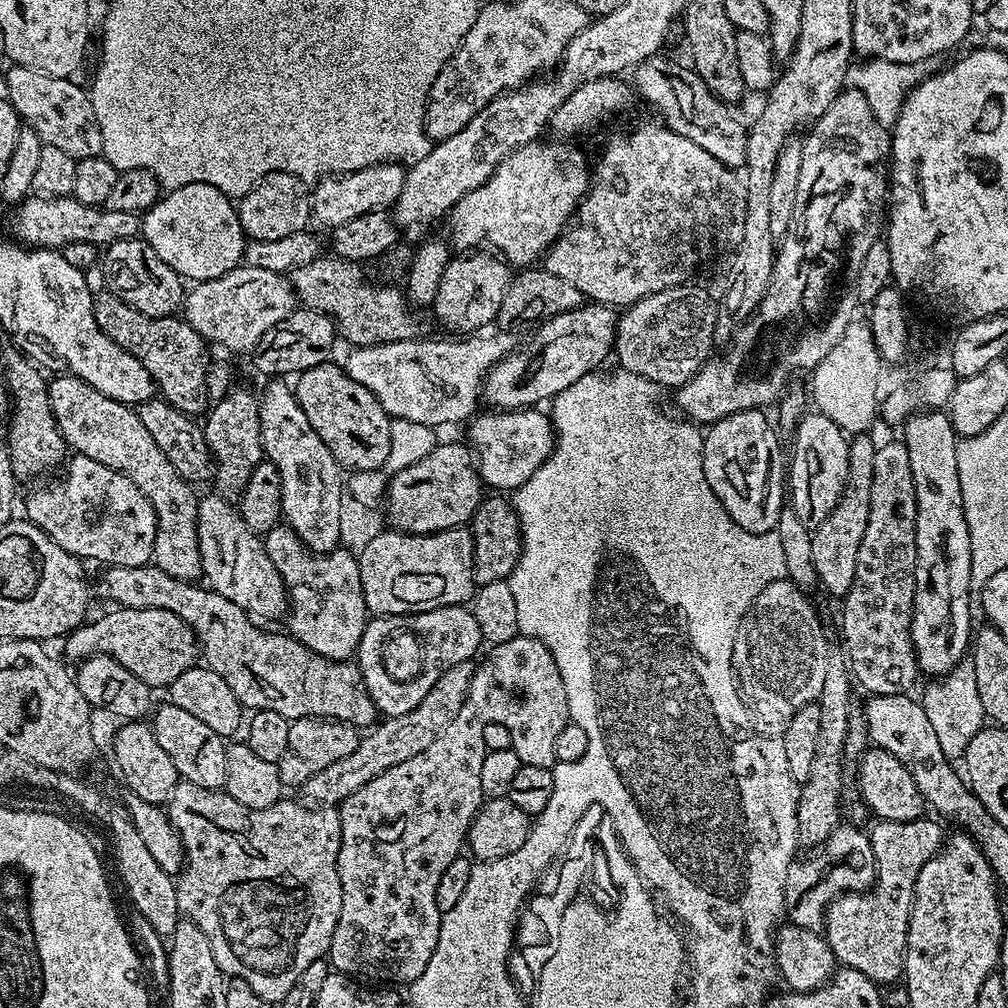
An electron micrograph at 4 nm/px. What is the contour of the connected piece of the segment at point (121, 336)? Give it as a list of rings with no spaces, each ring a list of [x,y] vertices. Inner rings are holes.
[[[111,294],[97,295],[92,313],[100,329],[114,343],[136,356],[138,362],[142,362],[142,366],[152,375],[153,385],[163,399],[173,404],[179,412],[197,414],[196,412],[205,411],[210,400],[207,392],[209,345],[186,320],[175,315],[147,316]]]

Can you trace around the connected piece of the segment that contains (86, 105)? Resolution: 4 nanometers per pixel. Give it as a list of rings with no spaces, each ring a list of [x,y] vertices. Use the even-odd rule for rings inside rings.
[[[11,65],[9,69],[6,74],[7,99],[44,144],[56,146],[76,160],[102,154],[102,130],[98,130],[91,97],[76,84],[77,81],[46,75],[20,65]]]

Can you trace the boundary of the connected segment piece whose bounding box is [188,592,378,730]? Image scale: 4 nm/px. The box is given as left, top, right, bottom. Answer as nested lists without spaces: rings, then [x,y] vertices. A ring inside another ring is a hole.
[[[216,592],[216,598],[212,598],[214,606],[202,606],[202,608],[194,608],[194,622],[189,622],[193,632],[202,641],[202,656],[206,659],[207,667],[213,668],[222,678],[226,678],[226,686],[230,686],[230,690],[234,690],[234,694],[238,698],[238,702],[245,709],[248,710],[274,710],[274,714],[282,714],[290,722],[294,720],[339,720],[341,724],[351,724],[357,730],[368,730],[377,723],[376,712],[378,713],[378,705],[370,691],[370,685],[364,679],[364,674],[360,670],[359,663],[349,662],[348,660],[327,660],[324,656],[320,656],[314,650],[310,650],[297,640],[291,634],[283,636],[280,632],[263,632],[256,623],[253,617],[242,606],[235,605],[234,602],[228,598],[223,597],[222,594]]]

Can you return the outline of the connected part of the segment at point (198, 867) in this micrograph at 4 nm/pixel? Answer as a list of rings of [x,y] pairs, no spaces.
[[[180,780],[166,805],[168,818],[176,827],[180,841],[184,844],[186,857],[183,873],[178,880],[180,885],[176,888],[175,907],[187,919],[194,921],[198,930],[202,930],[202,934],[206,936],[206,942],[210,942],[210,950],[214,950],[214,962],[218,962],[225,977],[250,986],[250,990],[254,990],[254,994],[258,994],[258,998],[269,1002],[284,1000],[290,994],[292,987],[302,978],[302,974],[306,974],[308,967],[314,961],[324,960],[327,957],[328,948],[332,944],[334,930],[338,926],[342,910],[342,882],[338,878],[338,854],[342,838],[340,813],[335,807],[306,808],[295,799],[292,800],[282,798],[277,804],[266,810],[250,810],[250,806],[242,806],[242,802],[238,802],[233,796],[228,795],[227,791],[206,786],[194,786],[194,782]]]

